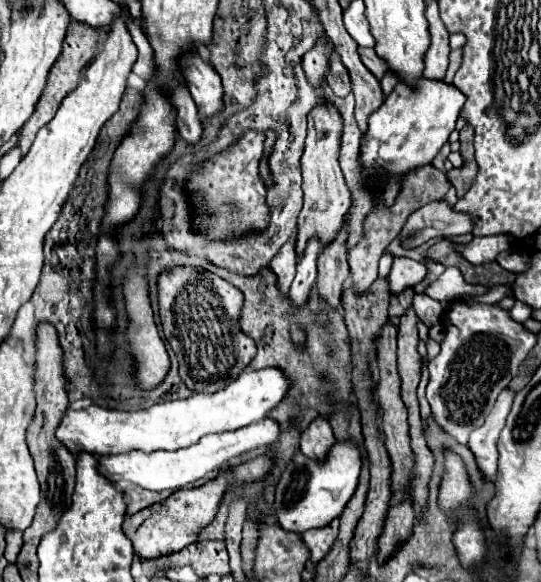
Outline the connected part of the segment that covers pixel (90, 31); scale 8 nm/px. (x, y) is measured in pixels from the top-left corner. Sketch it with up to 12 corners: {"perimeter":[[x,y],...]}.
{"perimeter":[[70,22],[62,56],[34,114],[20,130],[22,156],[78,86],[96,54],[98,32]]}

